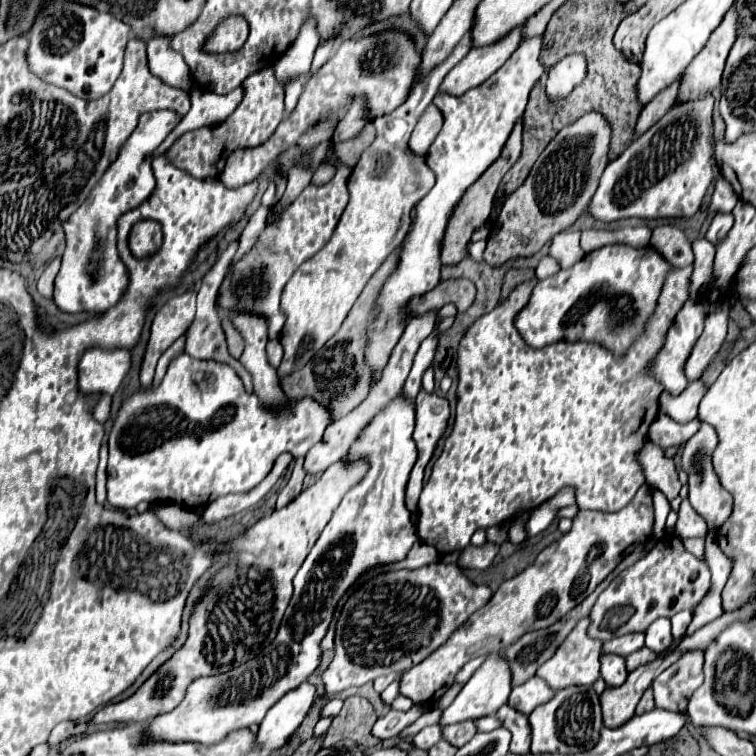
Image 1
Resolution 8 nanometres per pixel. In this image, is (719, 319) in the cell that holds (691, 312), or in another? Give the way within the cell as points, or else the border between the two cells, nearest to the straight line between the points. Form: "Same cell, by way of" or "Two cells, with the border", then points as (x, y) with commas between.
Two cells, with the border (690, 383), (684, 371), (685, 364), (689, 359), (690, 353), (693, 351), (694, 345), (703, 333), (706, 314)

